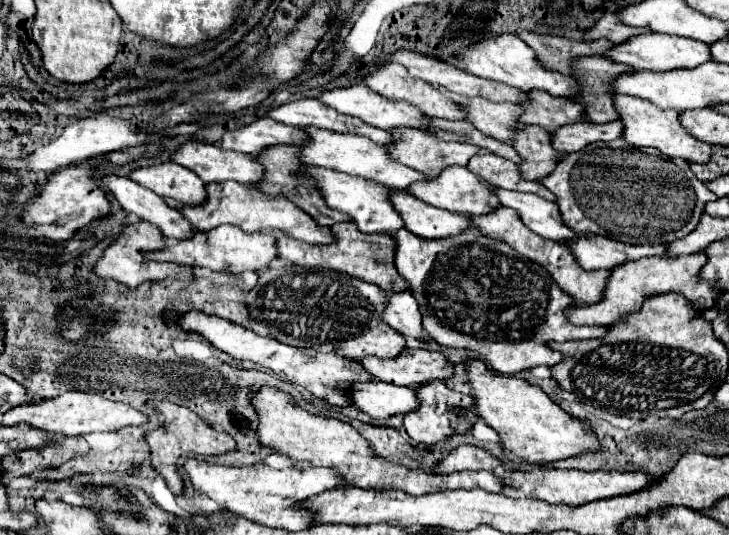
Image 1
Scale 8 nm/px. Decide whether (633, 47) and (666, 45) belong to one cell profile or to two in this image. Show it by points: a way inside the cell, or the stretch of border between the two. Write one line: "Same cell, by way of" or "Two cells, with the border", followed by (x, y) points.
Same cell, by way of (649, 45)

